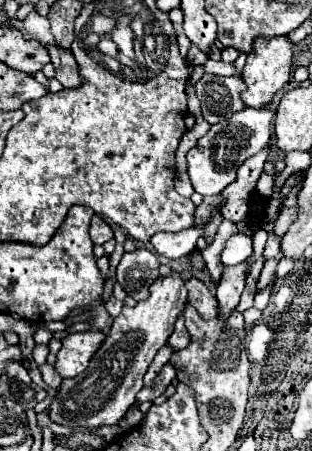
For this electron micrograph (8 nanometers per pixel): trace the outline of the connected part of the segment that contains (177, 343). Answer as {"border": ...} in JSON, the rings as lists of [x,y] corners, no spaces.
{"border":[[[178,316],[176,328],[174,328],[172,336],[168,338],[168,344],[170,344],[174,350],[186,348],[186,346],[190,344],[190,340],[188,340],[188,330],[186,330],[186,326],[184,326],[184,316]]]}

